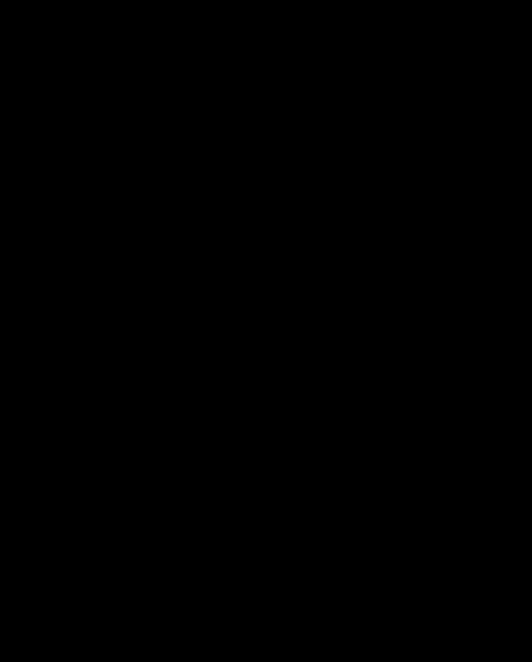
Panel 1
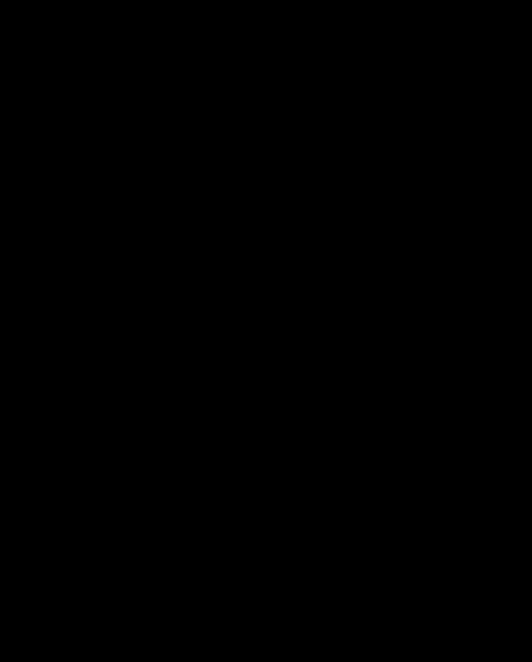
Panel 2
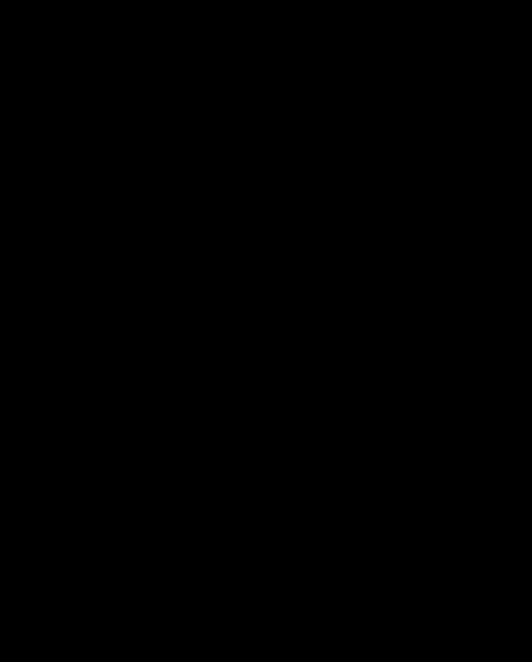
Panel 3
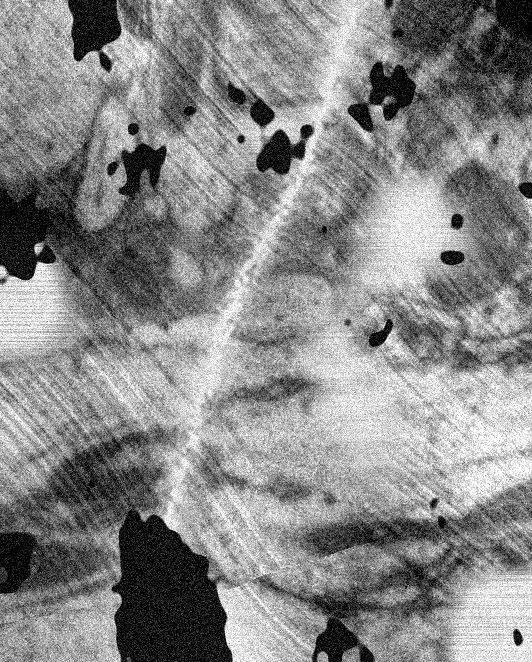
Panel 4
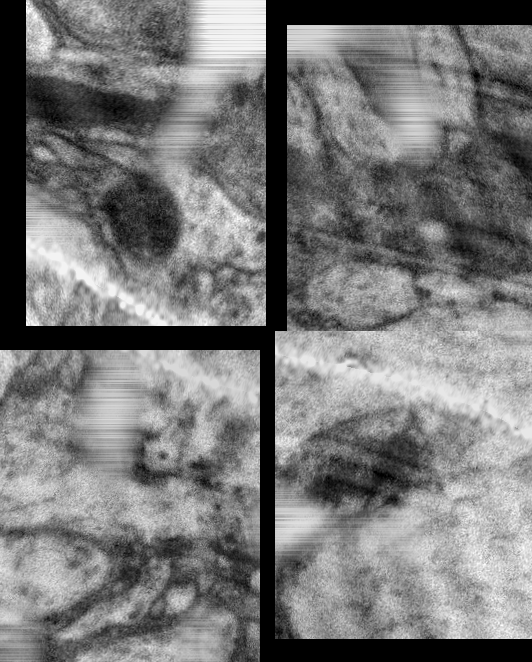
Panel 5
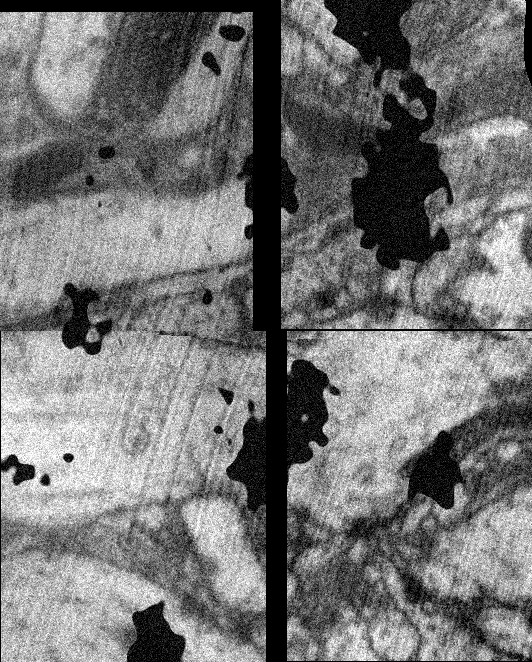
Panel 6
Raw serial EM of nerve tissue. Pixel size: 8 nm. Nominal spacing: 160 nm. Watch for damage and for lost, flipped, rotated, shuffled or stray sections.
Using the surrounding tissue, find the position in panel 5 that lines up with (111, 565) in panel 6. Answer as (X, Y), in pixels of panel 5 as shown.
(475, 475)

